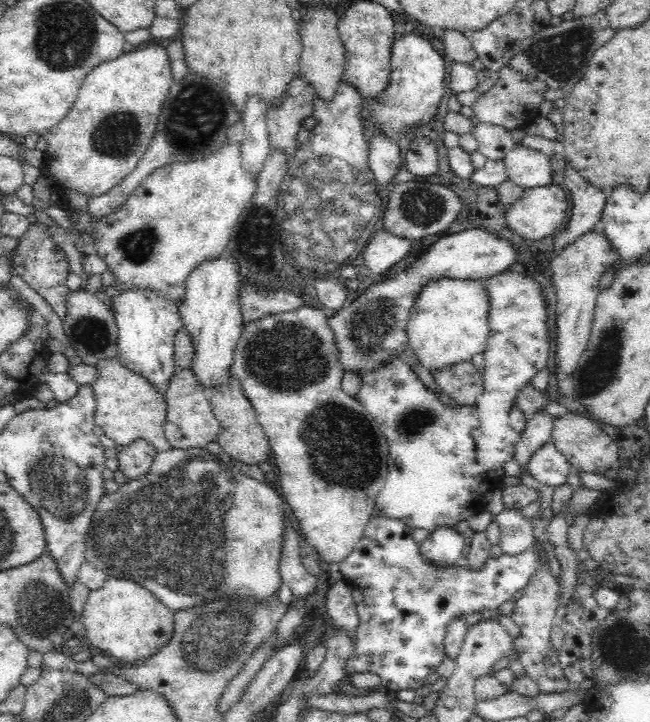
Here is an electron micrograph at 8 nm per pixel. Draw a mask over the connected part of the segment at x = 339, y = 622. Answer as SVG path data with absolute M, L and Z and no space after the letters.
M344 580L332 583L326 608L337 628L356 632L359 625L357 607L352 599L352 589Z

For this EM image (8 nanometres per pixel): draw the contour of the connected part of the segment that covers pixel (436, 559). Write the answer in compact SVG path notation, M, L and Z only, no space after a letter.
M444 526L429 533L428 538L420 545L421 556L432 561L434 565L456 565L462 558L464 537L452 527Z

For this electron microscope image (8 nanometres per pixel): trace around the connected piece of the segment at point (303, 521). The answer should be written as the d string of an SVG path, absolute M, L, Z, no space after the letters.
M303 305L302 308L295 309L294 312L270 313L255 320L252 324L249 323L242 329L242 335L235 346L234 362L230 368L230 374L240 381L241 391L248 397L258 422L268 437L271 450L274 451L276 466L280 471L280 488L282 488L283 500L290 507L290 515L298 532L304 536L304 544L312 548L313 552L315 552L312 556L316 560L320 560L325 564L338 564L354 550L355 545L358 544L363 535L363 529L366 528L366 524L374 514L374 509L376 508L374 499L382 490L382 484L386 482L389 446L374 417L362 404L346 395L340 389L340 381L342 380L344 369L338 359L338 355L336 355L334 332L330 329L329 321L325 318L326 315L322 310Z

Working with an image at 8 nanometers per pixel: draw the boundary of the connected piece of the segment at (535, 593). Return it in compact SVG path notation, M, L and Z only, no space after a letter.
M548 566L544 570L538 570L530 582L523 588L523 595L515 600L515 605L510 615L518 626L520 634L513 639L513 648L518 653L518 658L527 676L530 676L540 692L567 691L571 680L563 673L562 666L558 660L559 649L556 649L550 641L550 630L554 623L554 616L558 610L558 587L557 577L550 573Z

